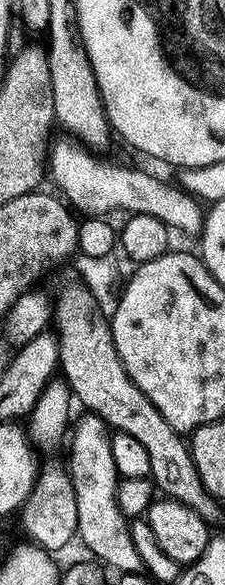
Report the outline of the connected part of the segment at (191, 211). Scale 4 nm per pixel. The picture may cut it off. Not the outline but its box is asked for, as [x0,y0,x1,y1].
[49,139,205,234]

